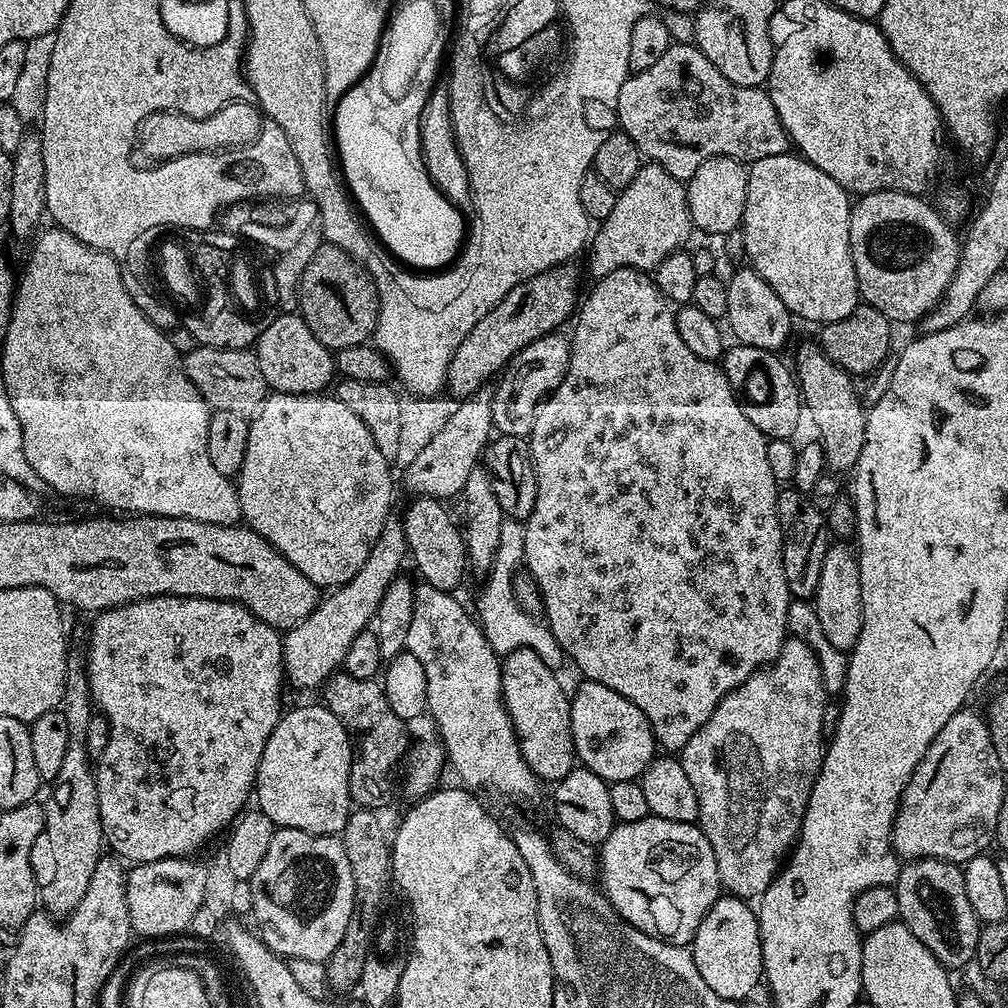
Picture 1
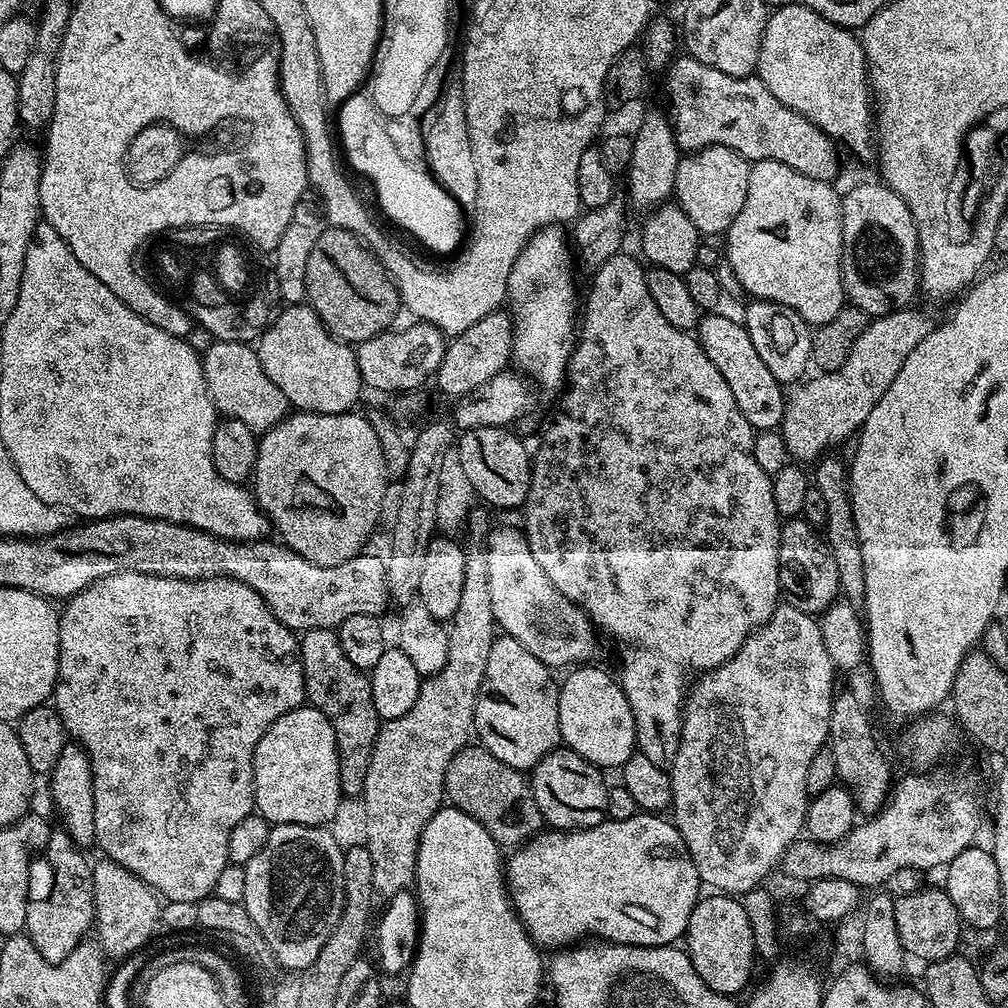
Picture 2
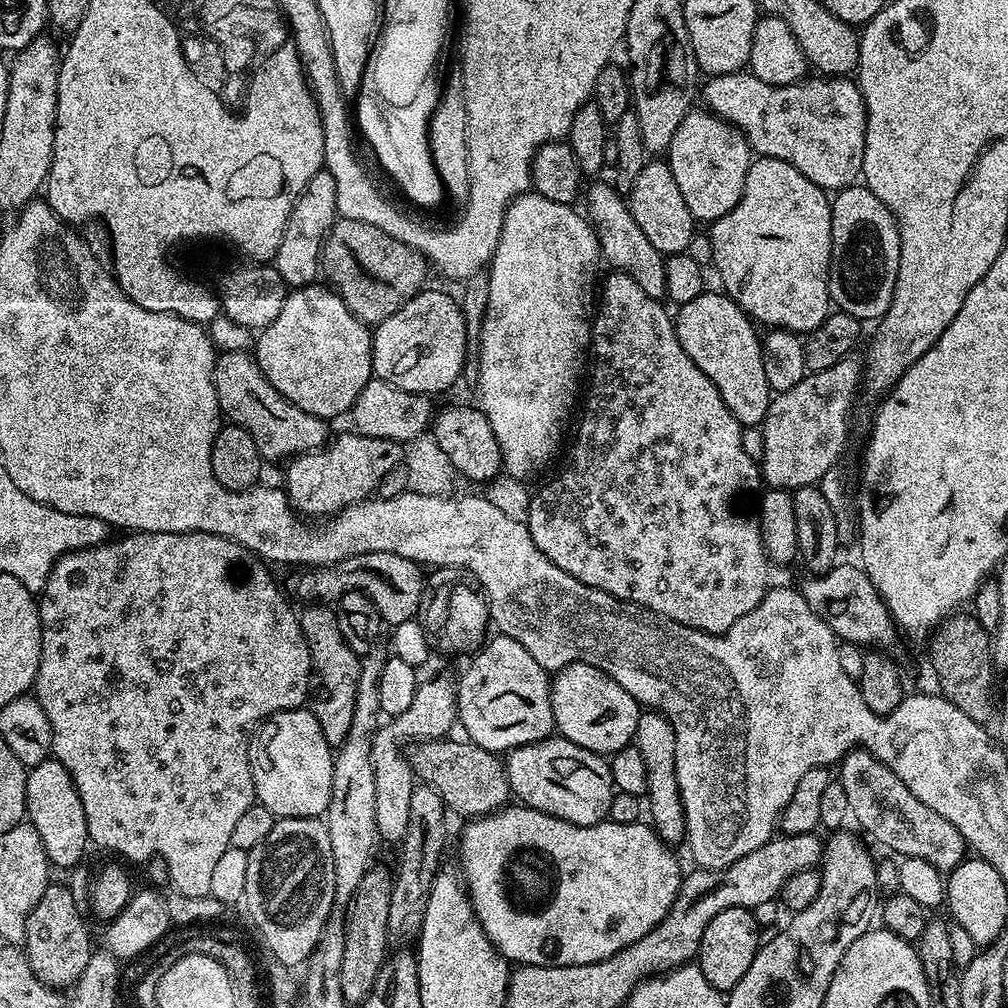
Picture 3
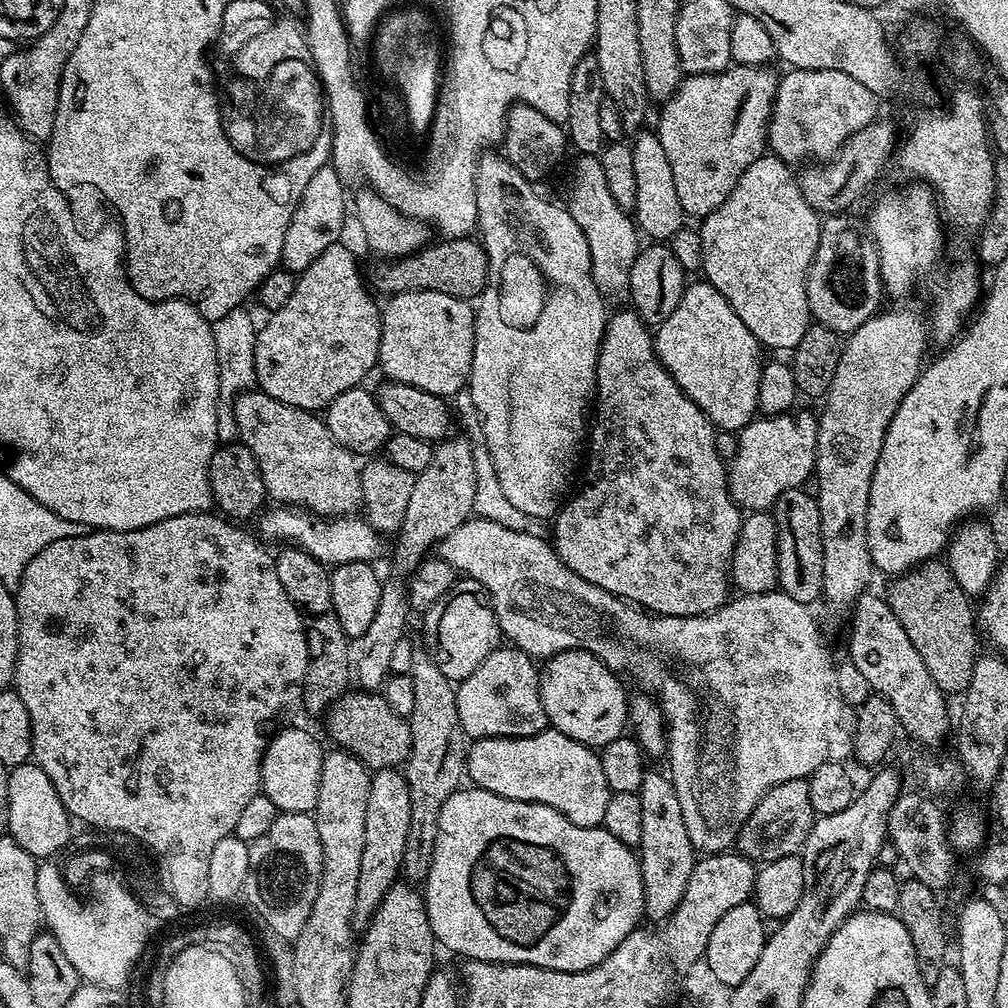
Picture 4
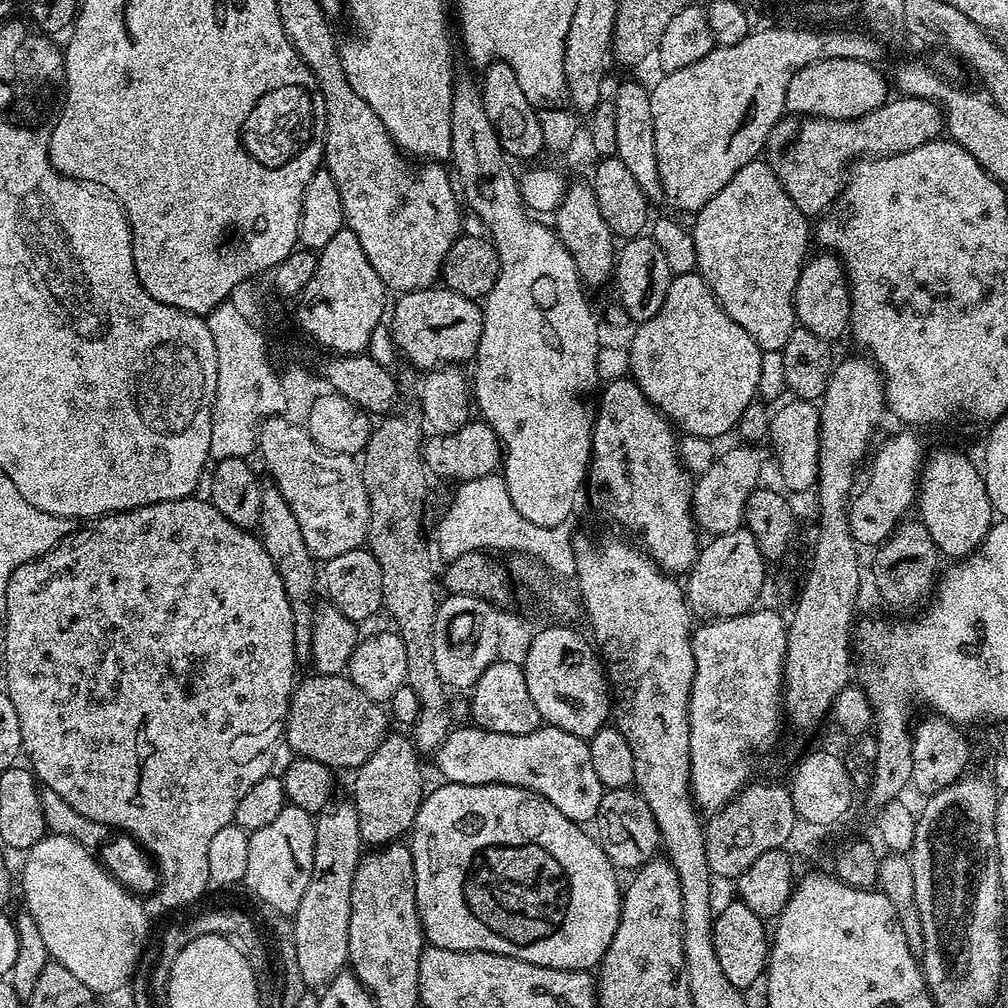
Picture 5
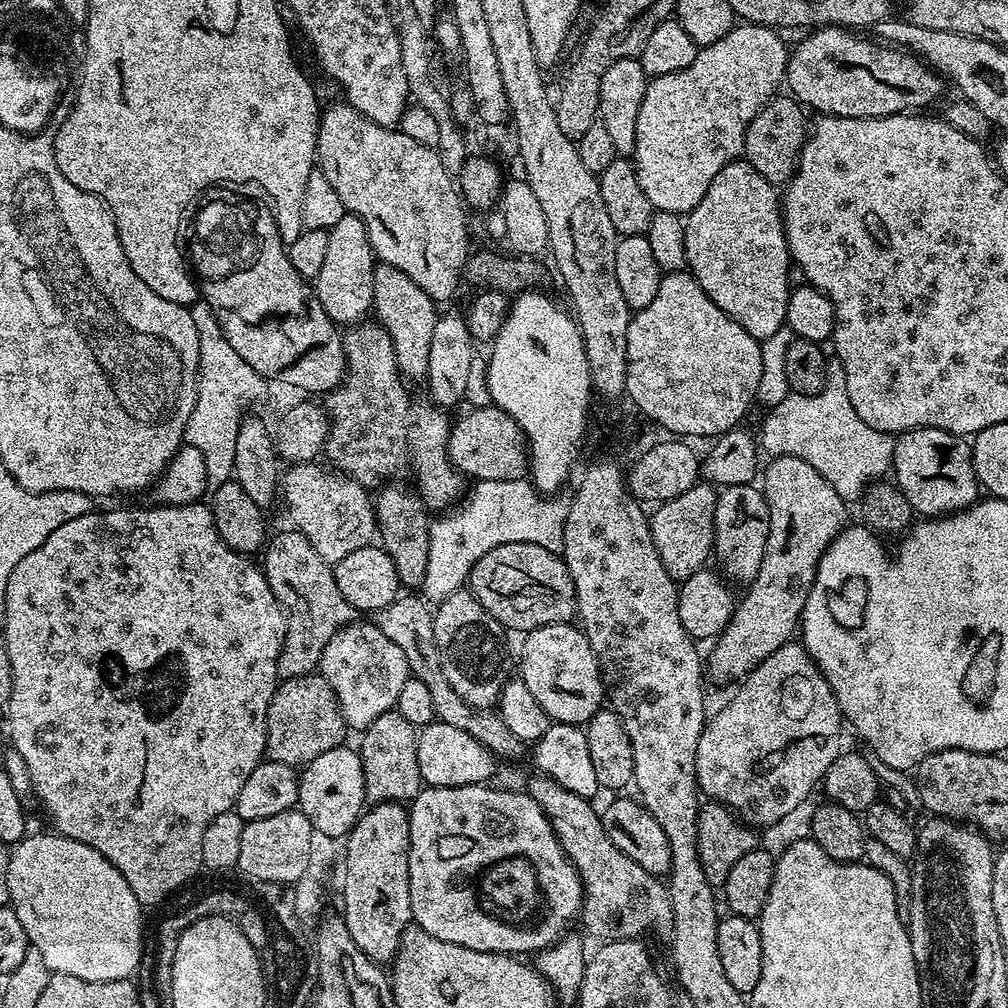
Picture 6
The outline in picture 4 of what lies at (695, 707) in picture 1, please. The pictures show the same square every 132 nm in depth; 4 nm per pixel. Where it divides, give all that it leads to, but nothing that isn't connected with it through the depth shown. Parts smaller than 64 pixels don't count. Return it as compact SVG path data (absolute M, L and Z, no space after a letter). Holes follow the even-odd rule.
M616 310L616 313L609 315L606 320L604 330L604 341L600 344L600 353L598 354L598 362L596 363L596 394L594 397L594 419L590 424L590 435L586 440L586 452L588 448L588 465L584 468L584 481L580 484L576 496L569 495L566 503L561 507L560 511L554 517L554 523L550 528L550 543L558 554L558 558L570 570L574 570L574 574L578 574L578 578L582 578L586 582L590 582L594 586L598 586L602 590L606 590L610 594L619 596L620 599L631 602L633 605L639 606L641 609L647 610L657 616L707 616L708 613L721 608L723 604L728 603L730 599L730 573L732 571L732 555L734 554L734 546L738 542L738 534L742 523L742 509L740 505L732 500L732 495L728 489L728 470L726 461L718 454L718 446L716 445L717 429L713 428L712 423L706 418L706 414L702 414L702 410L696 403L690 399L683 390L678 386L678 382L674 382L674 378L660 365L660 361L656 359L656 346L654 343L653 333L650 331L649 325L644 323L641 316L635 310L627 310L628 312L620 312L624 310ZM645 771L639 790L642 802L642 838L638 845L642 886L644 887L644 910L647 919L662 922L676 909L686 894L686 882L694 870L698 853L686 834L686 822L682 818L682 805L678 802L678 790L663 771Z

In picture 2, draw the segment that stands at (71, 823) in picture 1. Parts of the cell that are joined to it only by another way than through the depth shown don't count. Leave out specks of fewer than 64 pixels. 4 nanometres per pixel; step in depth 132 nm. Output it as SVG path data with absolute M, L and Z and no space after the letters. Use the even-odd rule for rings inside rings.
M53 831L42 857L33 859L30 894L26 906L24 932L34 942L38 954L52 964L61 964L80 944L85 943L88 931L93 931L96 919L92 864L83 856L81 845L68 837L67 831Z

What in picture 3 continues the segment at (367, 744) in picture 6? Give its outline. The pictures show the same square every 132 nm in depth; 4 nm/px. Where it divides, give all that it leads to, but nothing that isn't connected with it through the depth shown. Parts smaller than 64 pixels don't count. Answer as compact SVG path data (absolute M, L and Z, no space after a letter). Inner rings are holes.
M379 866L368 869L358 886L355 897L350 905L344 921L344 945L342 946L342 994L349 1006L358 1006L370 994L374 982L378 978L380 968L390 955L387 938L387 922L392 905L392 882L394 876Z

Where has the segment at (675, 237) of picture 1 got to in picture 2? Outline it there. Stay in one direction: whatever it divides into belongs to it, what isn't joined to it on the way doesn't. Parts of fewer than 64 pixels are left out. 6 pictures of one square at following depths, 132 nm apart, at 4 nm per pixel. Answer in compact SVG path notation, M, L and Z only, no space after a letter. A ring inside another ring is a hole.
M663 111L660 112L652 112L648 117L645 118L644 121L641 122L640 125L637 126L636 132L634 131L634 135L632 136L632 153L630 154L630 166L628 167L628 171L626 173L626 179L628 179L628 196L627 199L630 201L632 199L632 204L636 208L648 208L647 210L655 210L660 207L661 204L665 203L675 193L676 191L676 175L678 174L678 162L680 161L680 157L682 155L682 149L678 147L676 144L676 135L672 133L672 121L669 119L667 115Z

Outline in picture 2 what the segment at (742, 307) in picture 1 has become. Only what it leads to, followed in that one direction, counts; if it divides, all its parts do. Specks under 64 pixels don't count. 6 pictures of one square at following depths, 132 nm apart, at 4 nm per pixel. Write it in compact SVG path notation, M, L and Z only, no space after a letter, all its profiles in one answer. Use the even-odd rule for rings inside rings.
M753 299L751 303L742 315L742 323L750 334L750 342L754 342L754 350L758 350L762 363L781 386L795 385L805 375L803 372L810 368L813 329L794 309L778 302Z

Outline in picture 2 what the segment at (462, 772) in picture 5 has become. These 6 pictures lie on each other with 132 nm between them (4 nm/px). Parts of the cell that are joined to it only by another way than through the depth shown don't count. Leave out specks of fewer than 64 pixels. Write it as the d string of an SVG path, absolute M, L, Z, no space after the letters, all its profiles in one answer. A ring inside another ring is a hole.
M557 750L542 758L531 769L530 783L532 794L543 816L543 823L556 830L598 826L606 819L604 807L609 785L604 784L604 776L605 773L595 764L586 762L586 758L571 750Z

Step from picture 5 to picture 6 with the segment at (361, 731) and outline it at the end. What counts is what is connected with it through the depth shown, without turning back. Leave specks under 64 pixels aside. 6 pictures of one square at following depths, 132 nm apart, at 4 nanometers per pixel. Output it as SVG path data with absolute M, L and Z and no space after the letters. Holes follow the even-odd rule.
M319 674L295 676L289 680L281 679L276 686L276 693L270 702L266 718L267 759L293 766L303 766L314 762L318 754L334 750L345 743L346 725L338 698Z

